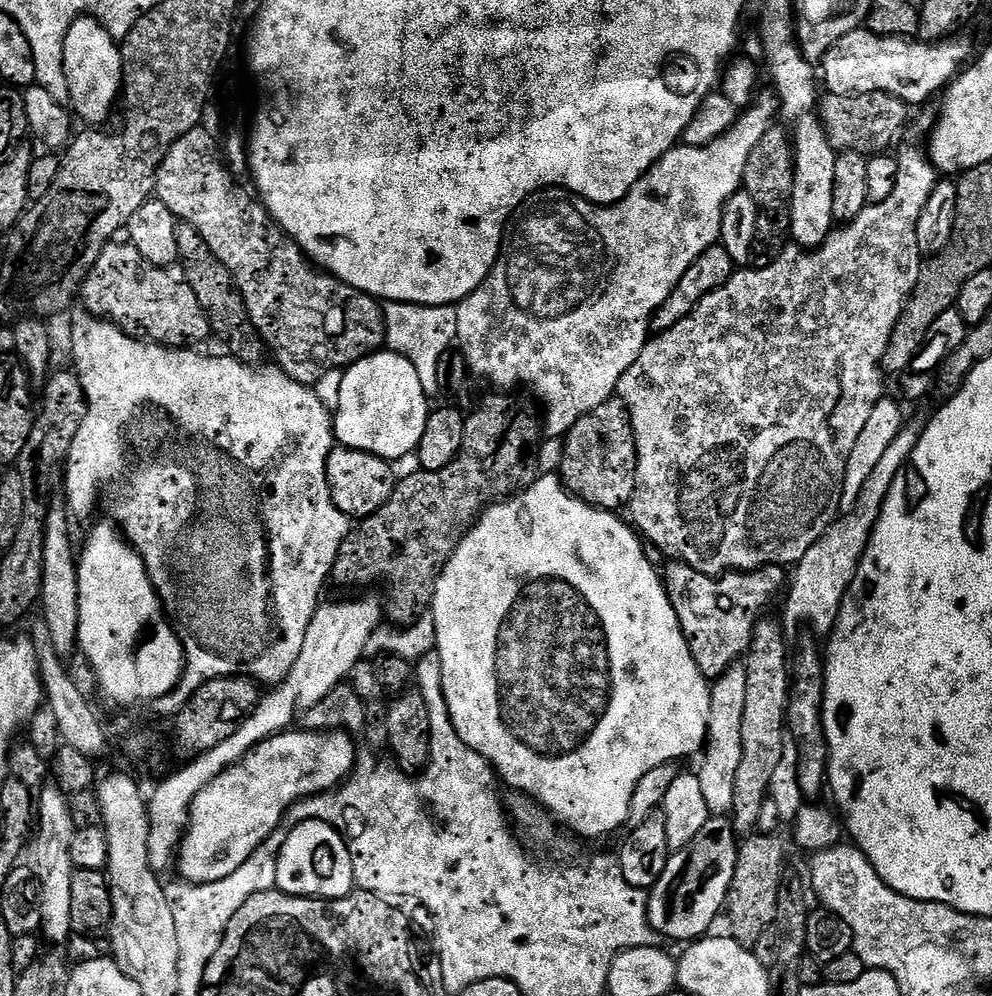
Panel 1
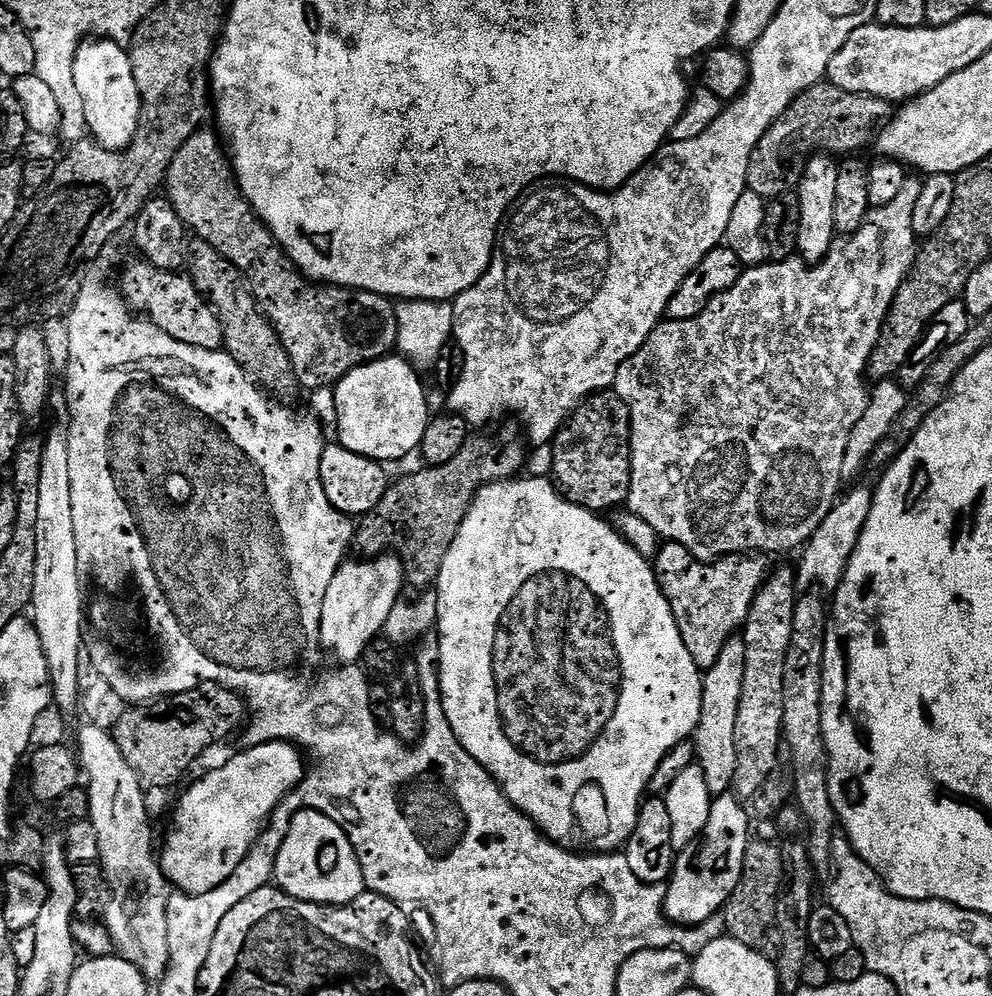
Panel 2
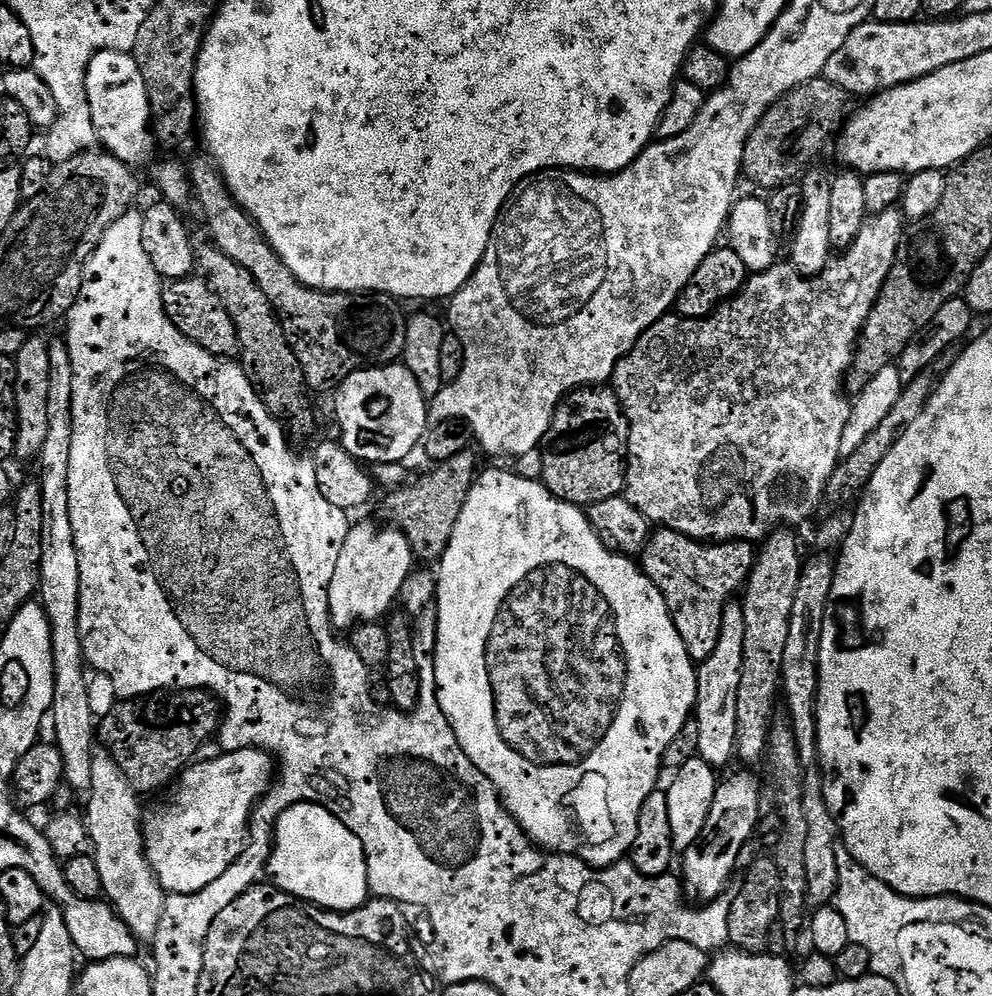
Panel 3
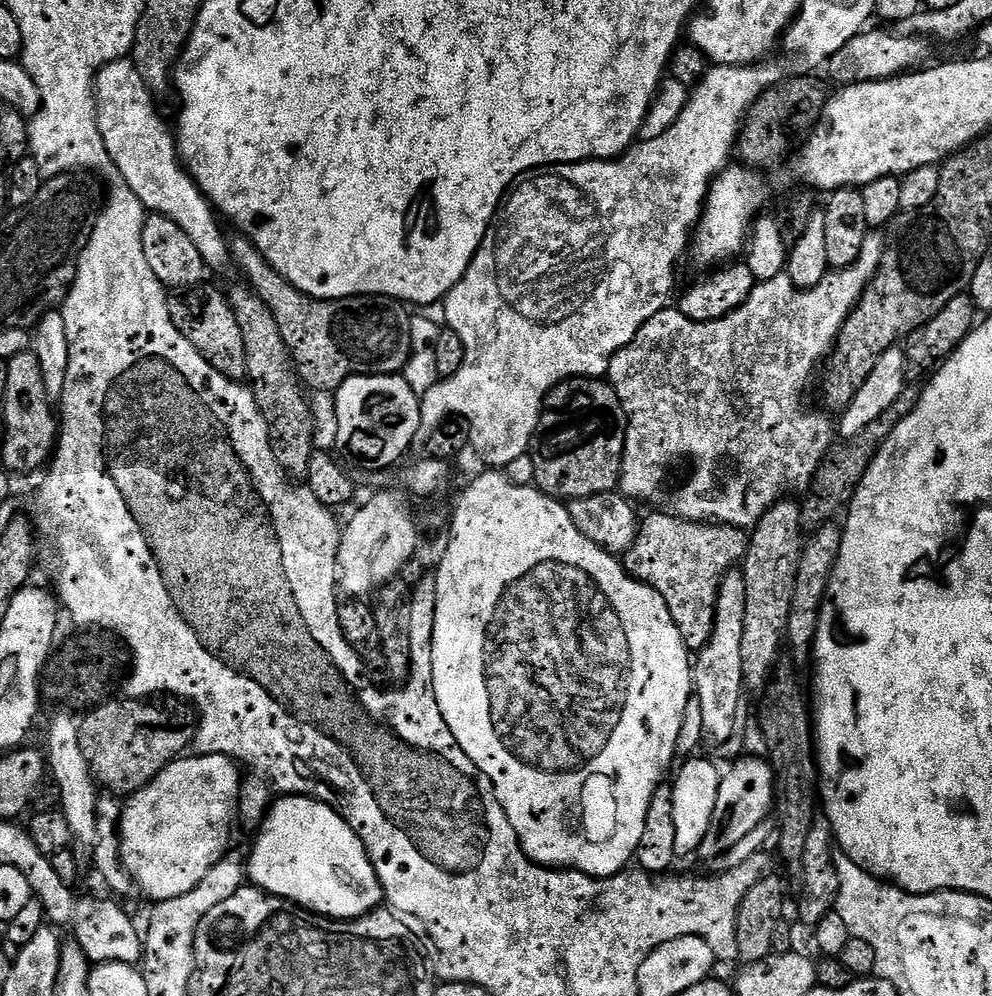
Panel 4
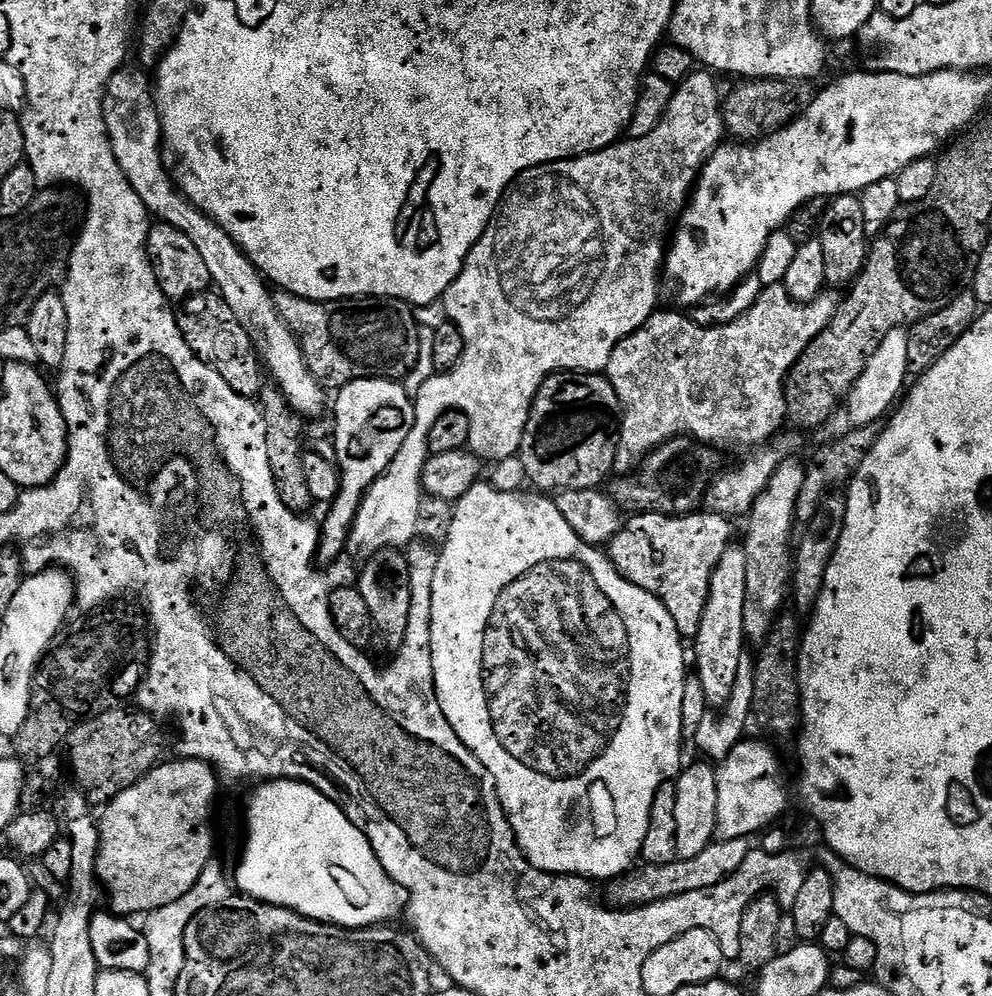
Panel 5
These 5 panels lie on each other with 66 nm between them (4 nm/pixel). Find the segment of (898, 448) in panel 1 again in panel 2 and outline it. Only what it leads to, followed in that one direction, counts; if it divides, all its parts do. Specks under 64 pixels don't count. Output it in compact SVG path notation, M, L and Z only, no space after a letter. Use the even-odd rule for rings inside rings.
M871 483L869 485L859 484L852 486L857 486L857 488L852 488L849 492L847 489L843 493L842 498L837 500L835 506L830 510L830 514L826 514L826 518L822 518L822 526L818 526L818 530L814 530L814 534L799 553L801 556L796 573L797 589L808 590L815 586L825 593L835 593L840 579L844 576L846 566L858 546L858 538L866 526L866 518L870 518L874 488Z

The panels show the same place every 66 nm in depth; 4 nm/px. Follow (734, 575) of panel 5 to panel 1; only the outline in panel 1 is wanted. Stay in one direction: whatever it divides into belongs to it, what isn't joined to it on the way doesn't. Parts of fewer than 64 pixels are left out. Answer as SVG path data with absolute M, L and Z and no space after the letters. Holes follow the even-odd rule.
M725 674L711 681L710 722L708 738L702 749L704 765L698 769L702 794L709 813L728 814L734 802L734 777L742 763L742 714L746 711L746 678L743 674Z

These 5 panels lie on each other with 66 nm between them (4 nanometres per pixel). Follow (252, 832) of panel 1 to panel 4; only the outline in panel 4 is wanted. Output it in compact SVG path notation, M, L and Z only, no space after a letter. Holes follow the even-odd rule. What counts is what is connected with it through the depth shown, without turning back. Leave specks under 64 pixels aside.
M185 754L170 762L146 786L131 793L123 801L118 835L120 858L132 877L135 887L141 888L152 902L179 898L190 893L214 865L228 855L232 844L232 819L238 816L242 768L237 761L222 754Z

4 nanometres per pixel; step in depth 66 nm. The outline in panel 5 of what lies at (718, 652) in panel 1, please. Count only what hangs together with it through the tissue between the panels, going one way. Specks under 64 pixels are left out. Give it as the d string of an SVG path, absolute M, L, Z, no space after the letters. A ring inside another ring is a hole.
M697 510L688 513L686 516L666 516L663 512L642 512L623 521L623 528L607 543L606 555L608 559L612 561L612 565L615 566L630 583L634 586L638 586L642 590L646 590L650 594L654 594L663 602L666 606L666 610L670 610L670 614L674 618L674 626L678 626L681 637L695 638L698 634L698 630L702 626L702 614L706 610L706 598L710 594L710 578L714 574L718 562L722 562L722 554L726 554L726 550L733 547L734 544L734 540L732 540L732 524L733 521L729 519L729 517L722 516L720 513L711 510Z

